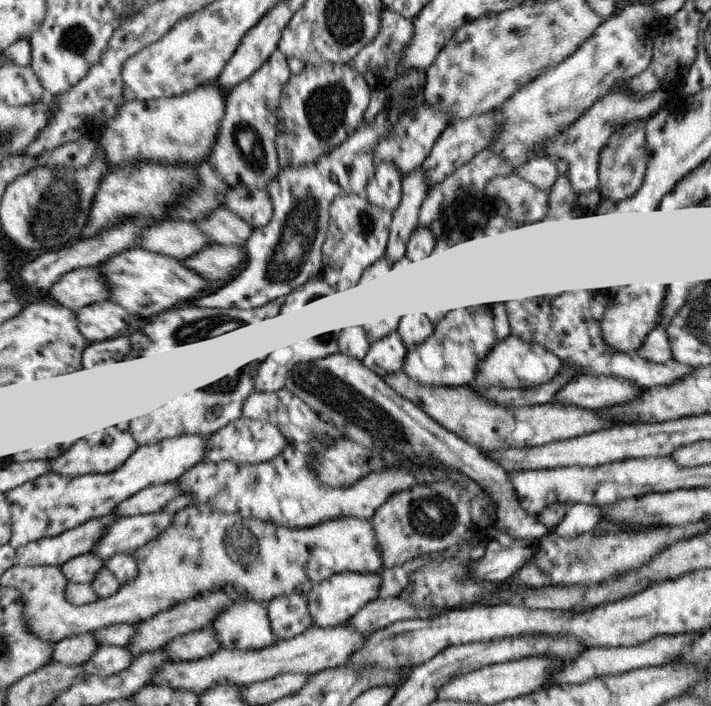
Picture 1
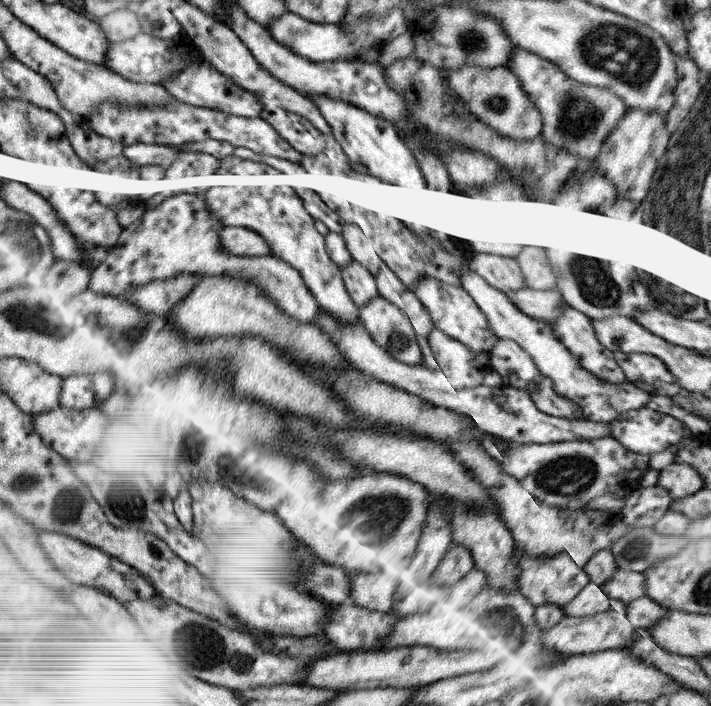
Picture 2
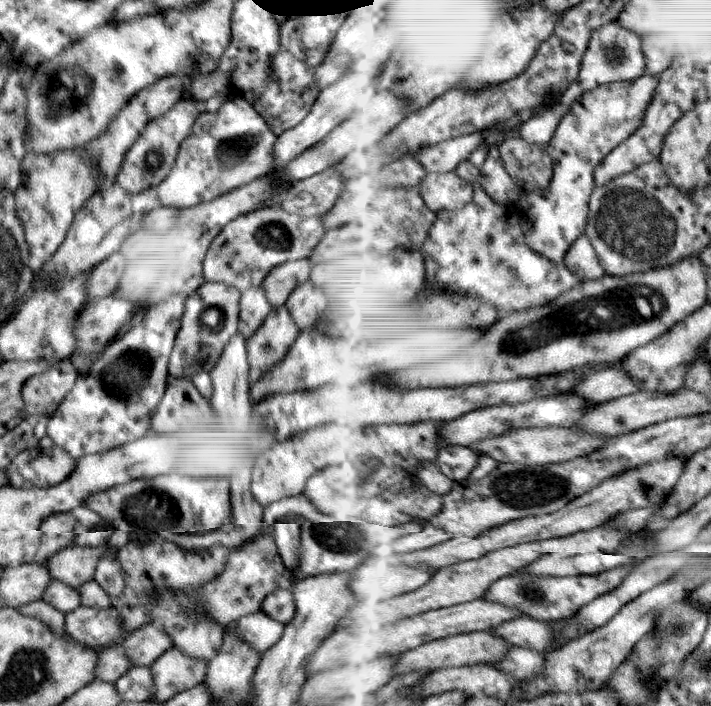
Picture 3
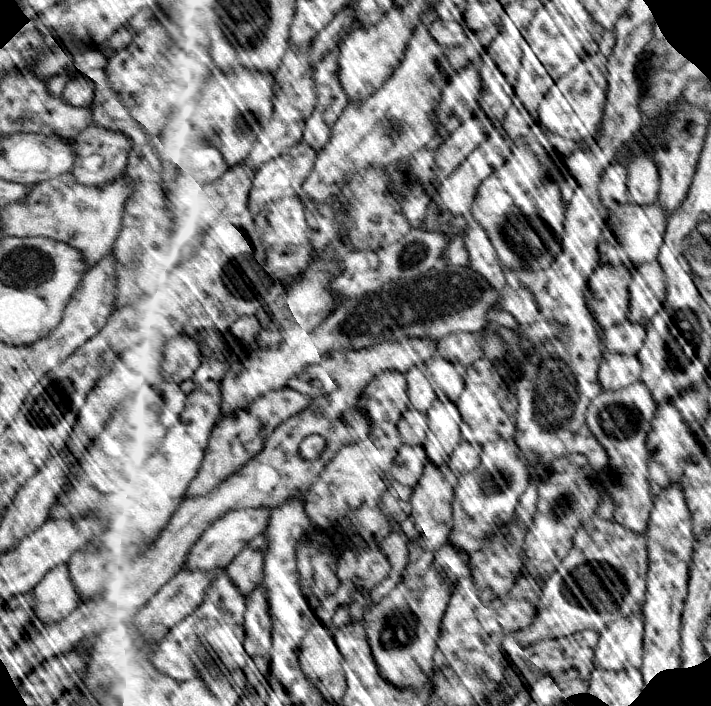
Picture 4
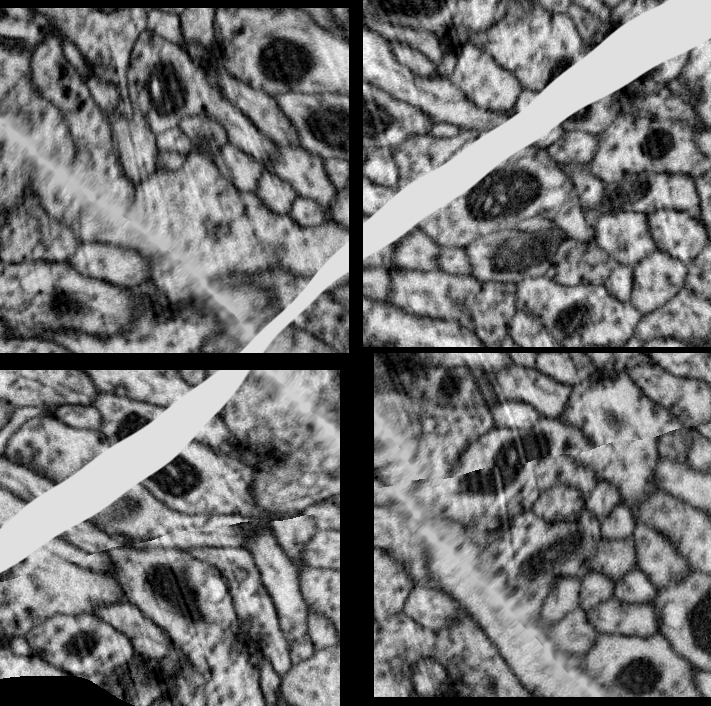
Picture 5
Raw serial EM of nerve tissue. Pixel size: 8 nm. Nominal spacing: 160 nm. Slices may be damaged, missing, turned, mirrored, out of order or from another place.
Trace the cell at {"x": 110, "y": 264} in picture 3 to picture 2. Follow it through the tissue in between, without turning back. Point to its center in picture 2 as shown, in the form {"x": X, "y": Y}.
{"x": 535, "y": 274}

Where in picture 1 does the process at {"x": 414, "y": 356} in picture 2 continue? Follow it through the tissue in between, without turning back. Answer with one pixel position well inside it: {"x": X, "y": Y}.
{"x": 388, "y": 355}

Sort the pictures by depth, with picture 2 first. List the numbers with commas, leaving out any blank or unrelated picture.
2, 3, 1, 4, 5

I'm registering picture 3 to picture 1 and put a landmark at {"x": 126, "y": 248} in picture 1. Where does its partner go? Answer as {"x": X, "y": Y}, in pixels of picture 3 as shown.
{"x": 55, "y": 304}

